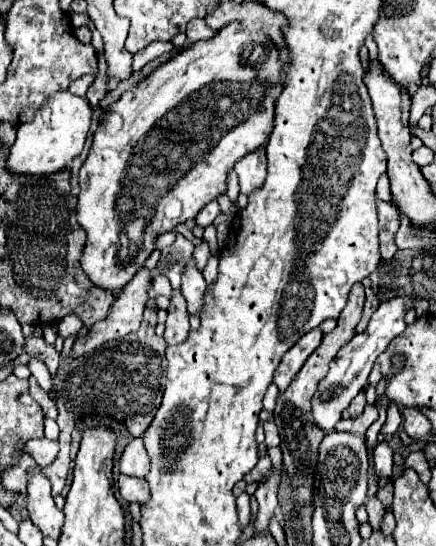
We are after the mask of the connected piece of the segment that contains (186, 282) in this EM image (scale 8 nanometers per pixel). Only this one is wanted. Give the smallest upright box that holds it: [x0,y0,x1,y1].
[180,260,206,314]

